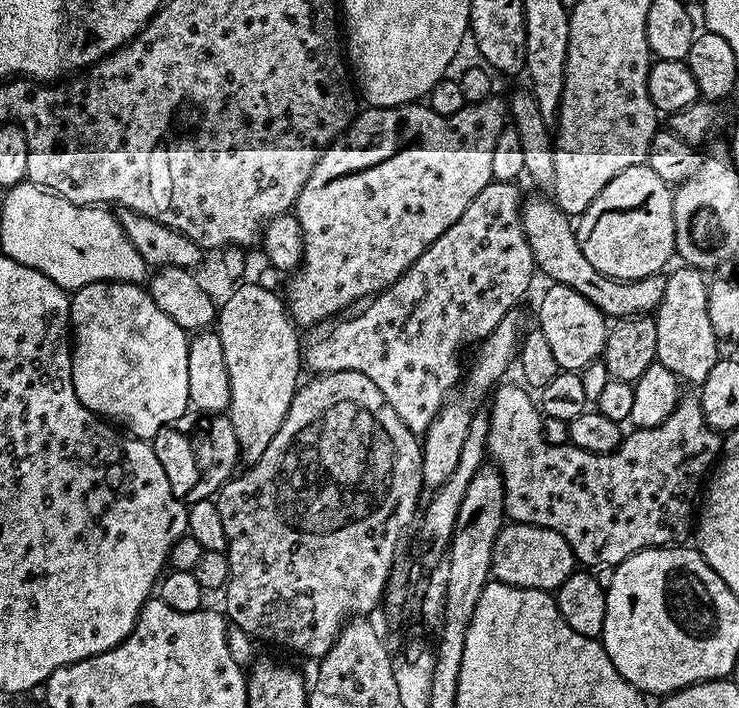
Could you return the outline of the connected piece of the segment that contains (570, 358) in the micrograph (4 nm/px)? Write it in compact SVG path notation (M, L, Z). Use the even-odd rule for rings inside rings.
M553 283L552 288L544 292L544 297L540 300L540 320L538 326L542 334L546 334L550 342L550 351L554 353L561 370L566 372L584 371L588 364L593 364L595 360L601 359L604 354L604 343L608 337L610 327L609 321L604 313L598 310L578 290L574 290L565 284Z

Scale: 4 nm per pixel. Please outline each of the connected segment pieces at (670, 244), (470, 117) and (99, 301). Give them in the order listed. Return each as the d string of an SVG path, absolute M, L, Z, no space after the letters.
M647 162L610 178L602 194L586 206L574 224L586 262L611 280L641 280L663 273L676 251L672 194L670 185L654 174Z
M489 98L480 104L468 104L462 110L458 110L458 114L450 114L449 116L438 114L433 108L420 102L399 104L397 108L369 107L368 112L361 111L352 121L352 125L348 127L342 137L342 143L332 144L321 154L310 178L306 178L306 186L302 186L302 194L298 194L294 209L296 221L300 223L300 229L304 235L304 258L300 267L291 273L289 280L292 281L288 284L286 303L288 314L297 325L320 326L316 324L322 323L323 320L329 319L328 321L331 321L333 318L347 313L353 306L377 296L382 290L386 290L439 236L446 234L446 230L450 230L450 226L454 226L454 222L458 222L458 218L462 218L466 206L470 206L470 202L474 202L474 198L478 198L481 190L493 183L494 146L498 143L498 134L502 134L502 130L506 127L505 101L503 104L502 101L496 99Z
M103 280L75 289L70 296L70 343L72 345L72 381L78 402L97 416L127 430L138 440L152 441L158 430L175 425L184 411L189 411L188 369L189 333L180 327L150 298L140 284L119 284Z

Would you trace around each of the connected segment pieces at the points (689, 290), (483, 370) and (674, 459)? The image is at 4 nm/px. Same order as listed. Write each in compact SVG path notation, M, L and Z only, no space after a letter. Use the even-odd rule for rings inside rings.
M673 267L667 273L666 290L662 294L661 304L656 307L654 313L658 326L656 363L666 366L666 370L670 370L685 385L699 386L706 382L706 378L710 378L710 370L714 370L717 360L721 359L721 345L710 322L710 284L707 279L704 281L705 273L698 268L679 267Z
M519 307L511 308L505 316L494 326L494 330L483 337L480 344L480 353L476 356L476 365L468 372L468 381L464 384L464 397L461 400L445 403L438 415L432 419L432 425L422 436L422 478L425 485L435 486L446 482L450 474L454 474L454 466L458 466L458 458L462 454L462 442L466 442L466 430L470 426L476 404L492 387L497 387L496 379L507 370L508 366L517 359L520 350L520 341L526 325L520 317Z
M508 384L502 388L499 392L504 404L490 408L488 456L496 459L493 460L495 467L499 468L504 480L504 511L509 521L533 524L562 534L577 561L592 570L603 564L618 565L647 548L680 546L687 541L684 540L687 536L689 539L702 485L722 452L721 433L715 432L706 422L695 395L681 395L674 414L670 414L662 426L629 431L620 447L606 454L594 454L568 444L548 444L537 401L533 397L531 400L523 387Z

